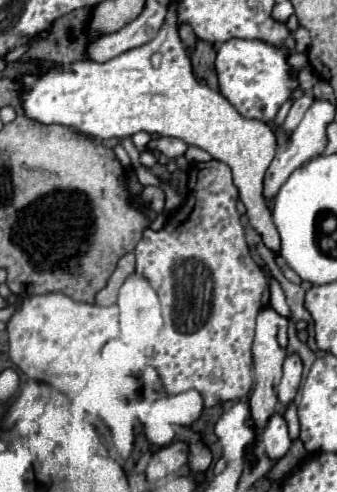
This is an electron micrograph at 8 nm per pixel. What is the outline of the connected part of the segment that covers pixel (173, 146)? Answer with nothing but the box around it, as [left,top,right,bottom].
[148,137,188,159]

